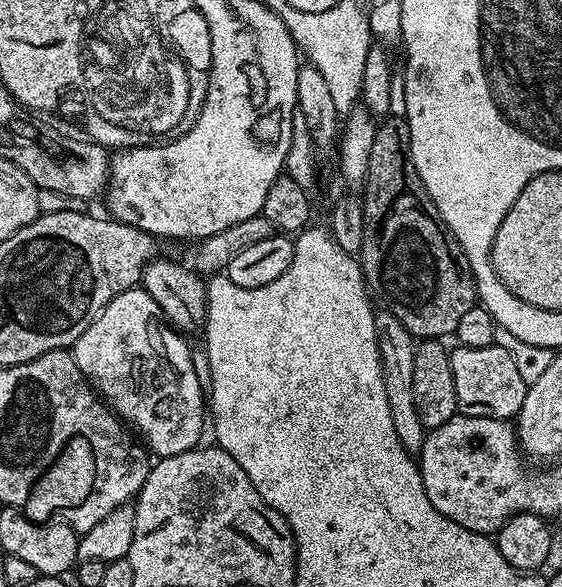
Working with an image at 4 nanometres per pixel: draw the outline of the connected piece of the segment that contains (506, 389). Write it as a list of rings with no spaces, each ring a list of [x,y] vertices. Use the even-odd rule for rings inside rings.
[[[495,344],[486,348],[457,345],[455,349],[450,353],[450,372],[454,372],[457,411],[466,418],[515,419],[529,387],[522,380],[510,352]]]

